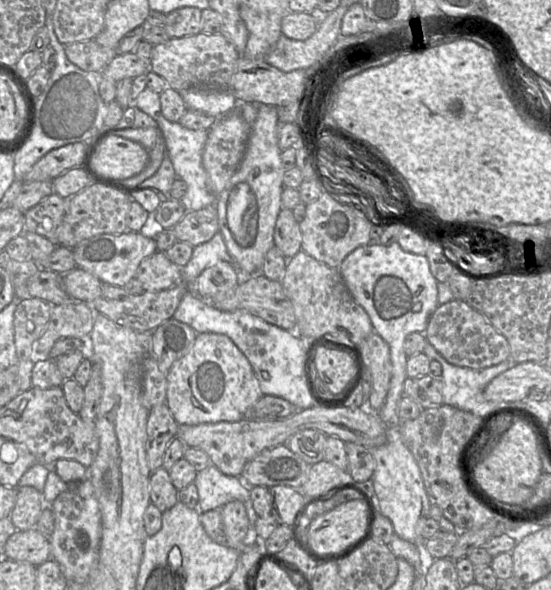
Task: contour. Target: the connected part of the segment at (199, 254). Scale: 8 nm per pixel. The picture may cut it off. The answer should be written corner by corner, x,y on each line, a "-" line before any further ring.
217,232
209,241
193,248
189,262
181,269
181,281
192,285
201,272
220,261
232,262
224,238

